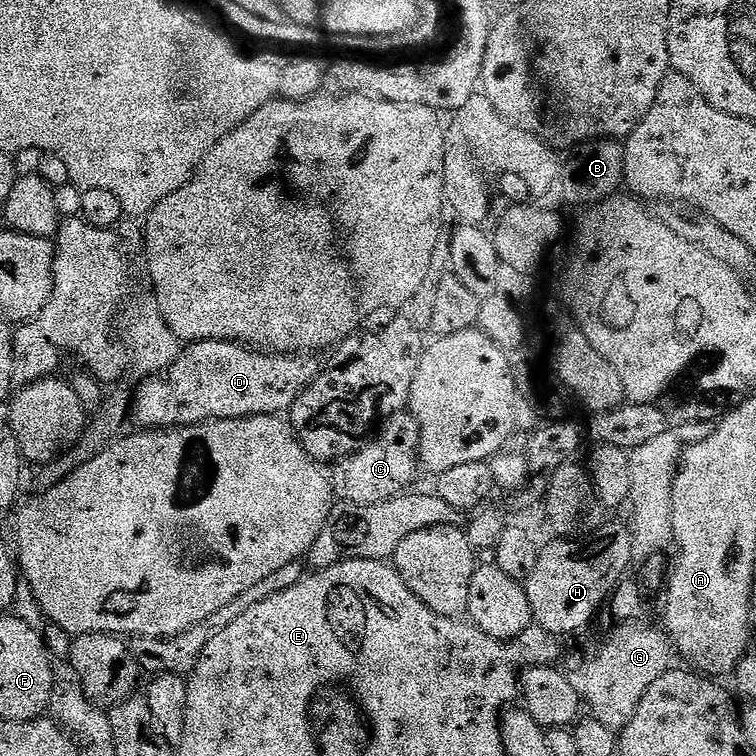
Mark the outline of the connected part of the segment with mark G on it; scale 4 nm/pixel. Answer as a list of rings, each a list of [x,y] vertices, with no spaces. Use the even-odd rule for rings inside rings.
[[[624,622],[612,632],[612,637],[593,654],[588,660],[588,665],[584,668],[584,684],[582,683],[582,700],[587,711],[602,726],[606,726],[611,732],[619,734],[628,723],[630,718],[634,718],[634,710],[638,710],[638,702],[642,702],[642,694],[662,678],[662,674],[668,671],[670,661],[670,641],[663,631],[651,628],[645,622]]]

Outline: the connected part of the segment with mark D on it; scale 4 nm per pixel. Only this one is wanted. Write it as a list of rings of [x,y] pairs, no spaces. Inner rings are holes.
[[[228,340],[189,343],[166,374],[139,381],[130,412],[144,430],[189,428],[211,420],[245,420],[248,416],[280,416],[314,382],[322,370],[312,354],[277,354],[253,350]]]

